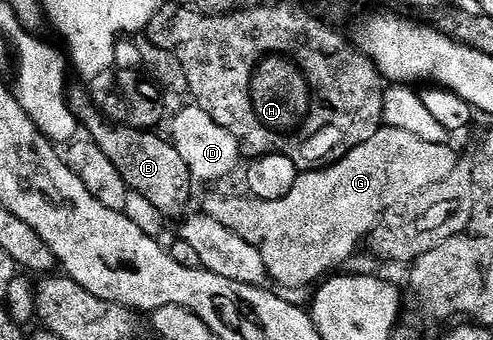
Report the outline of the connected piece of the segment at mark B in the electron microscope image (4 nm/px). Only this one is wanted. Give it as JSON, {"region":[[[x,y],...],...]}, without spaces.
{"region":[[[70,90],[67,102],[76,117],[78,124],[87,130],[88,138],[111,157],[111,165],[119,169],[123,181],[130,191],[142,194],[150,201],[151,205],[171,221],[189,203],[189,194],[193,191],[195,180],[187,169],[187,161],[179,157],[179,149],[175,149],[168,138],[160,139],[153,135],[152,130],[138,129],[132,125],[118,125],[110,123],[100,111],[97,110],[96,102],[85,91]]]}

